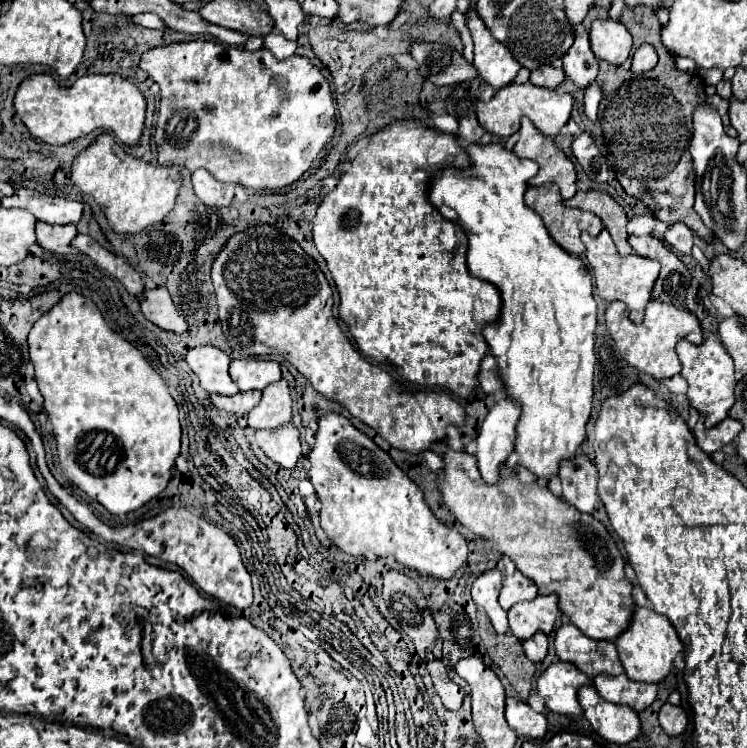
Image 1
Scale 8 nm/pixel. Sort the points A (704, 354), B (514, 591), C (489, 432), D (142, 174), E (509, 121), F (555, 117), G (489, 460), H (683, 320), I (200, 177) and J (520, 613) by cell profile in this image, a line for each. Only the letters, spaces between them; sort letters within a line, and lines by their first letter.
A
B
C G
D
E F
H
I
J

